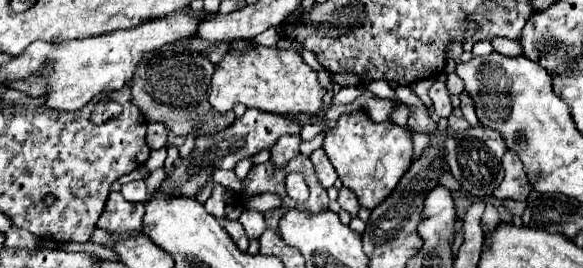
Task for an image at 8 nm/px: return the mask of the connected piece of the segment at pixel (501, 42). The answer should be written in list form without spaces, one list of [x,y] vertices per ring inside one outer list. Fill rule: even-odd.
[[[492,38],[492,46],[496,52],[500,54],[506,54],[506,56],[514,56],[514,54],[520,54],[520,42],[518,40],[510,40],[510,38]]]

